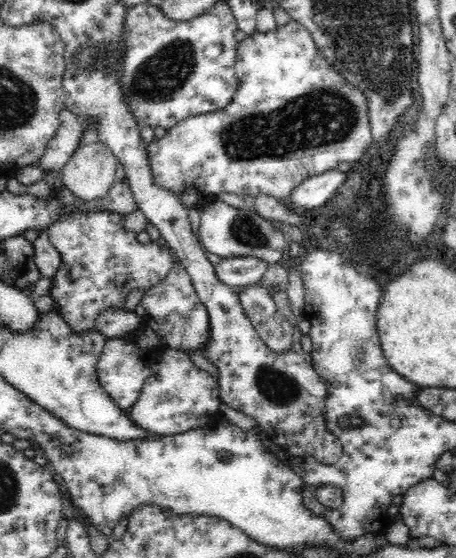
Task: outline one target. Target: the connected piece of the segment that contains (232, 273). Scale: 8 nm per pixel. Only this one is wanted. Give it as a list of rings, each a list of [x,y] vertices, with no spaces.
[[[256,257],[221,259],[214,265],[218,279],[231,286],[250,286],[260,282],[267,269],[265,260]]]

